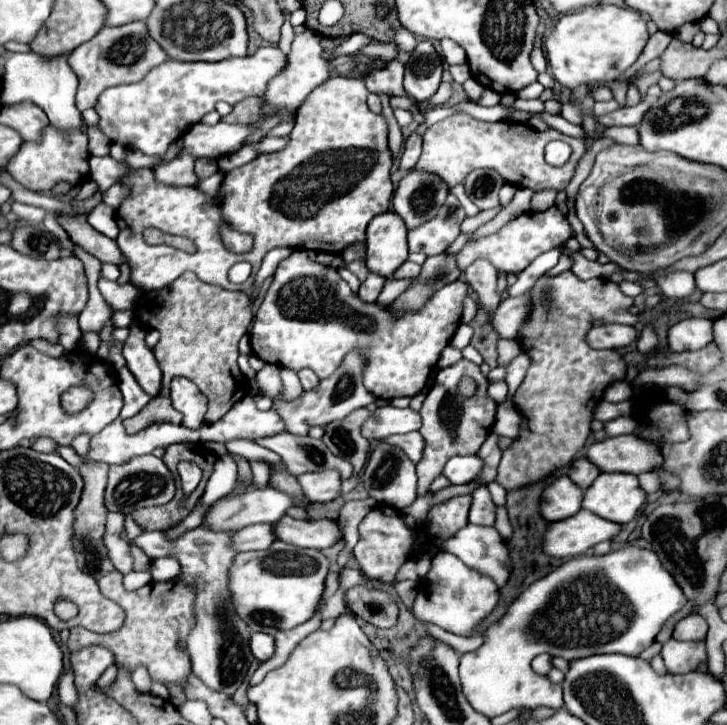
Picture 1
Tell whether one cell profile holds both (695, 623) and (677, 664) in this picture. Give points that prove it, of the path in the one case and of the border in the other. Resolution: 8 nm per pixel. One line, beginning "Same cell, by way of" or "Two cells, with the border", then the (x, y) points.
Two cells, with the border (671, 635), (676, 640), (679, 641), (702, 642), (705, 640)

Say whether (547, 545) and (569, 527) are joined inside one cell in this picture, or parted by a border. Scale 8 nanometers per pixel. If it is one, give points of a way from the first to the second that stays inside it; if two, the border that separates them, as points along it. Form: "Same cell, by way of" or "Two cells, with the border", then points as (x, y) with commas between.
Same cell, by way of (553, 536)

